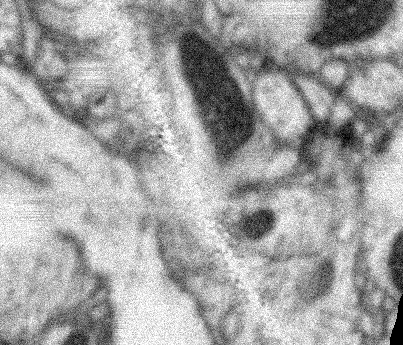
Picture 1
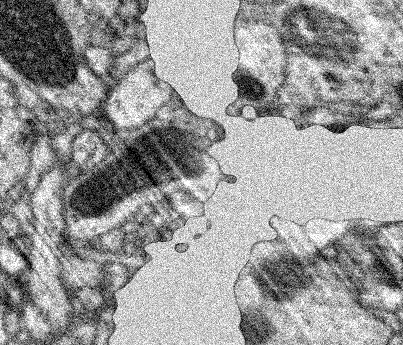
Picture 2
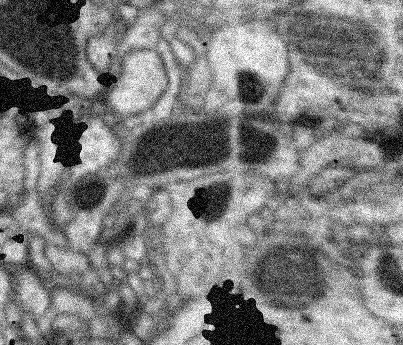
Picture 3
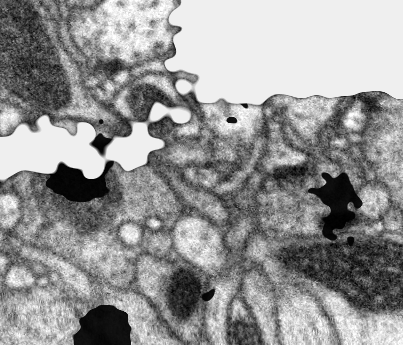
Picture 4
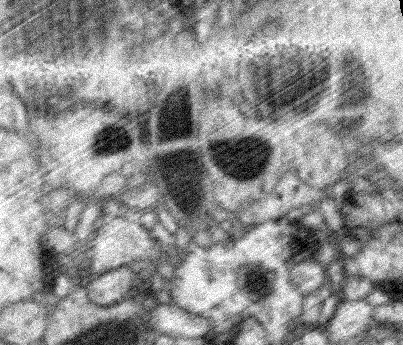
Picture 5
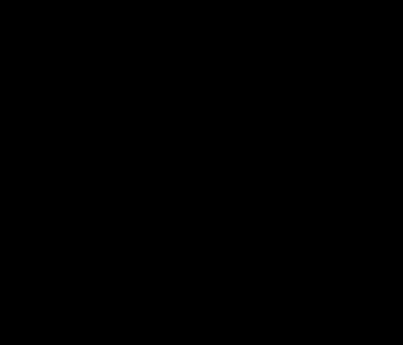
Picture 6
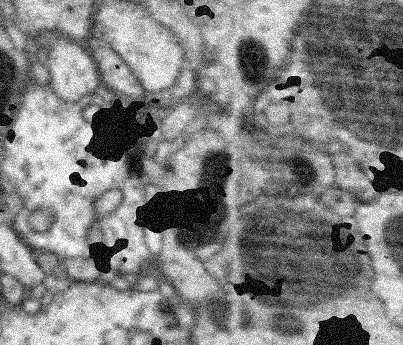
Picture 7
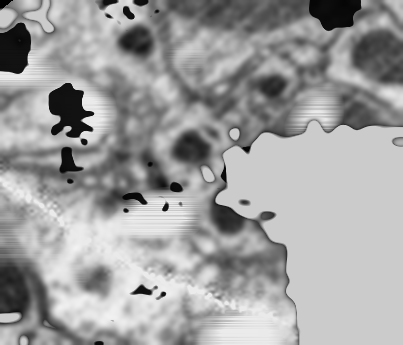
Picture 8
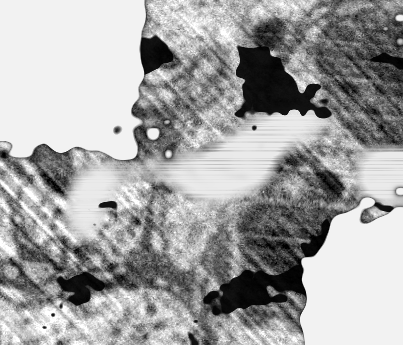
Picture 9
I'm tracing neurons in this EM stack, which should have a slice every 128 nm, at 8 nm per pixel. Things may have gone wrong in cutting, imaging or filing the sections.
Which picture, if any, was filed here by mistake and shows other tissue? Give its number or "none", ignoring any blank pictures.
4

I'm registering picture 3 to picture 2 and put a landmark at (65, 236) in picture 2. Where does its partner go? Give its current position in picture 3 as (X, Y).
(64, 228)

